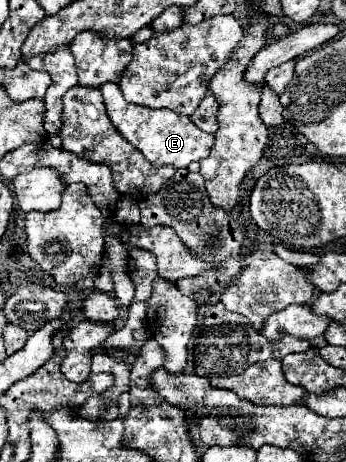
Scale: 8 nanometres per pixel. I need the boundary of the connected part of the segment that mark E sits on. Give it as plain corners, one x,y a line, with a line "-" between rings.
107,82
101,86
101,94
105,100
107,116
111,118
117,132
129,140
153,166
173,166
173,168
187,168
191,162
205,158
215,144
215,136
199,130
189,116
165,110
165,108
147,108
131,104
123,98
117,84

